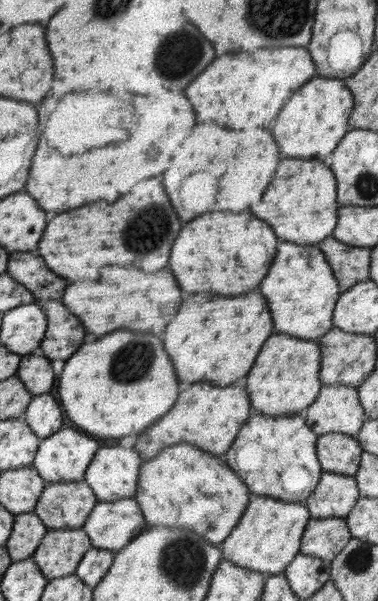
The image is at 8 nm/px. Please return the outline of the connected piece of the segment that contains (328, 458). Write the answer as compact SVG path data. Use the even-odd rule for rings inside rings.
M333 432L318 435L315 451L322 472L349 477L357 473L362 449L351 436Z

